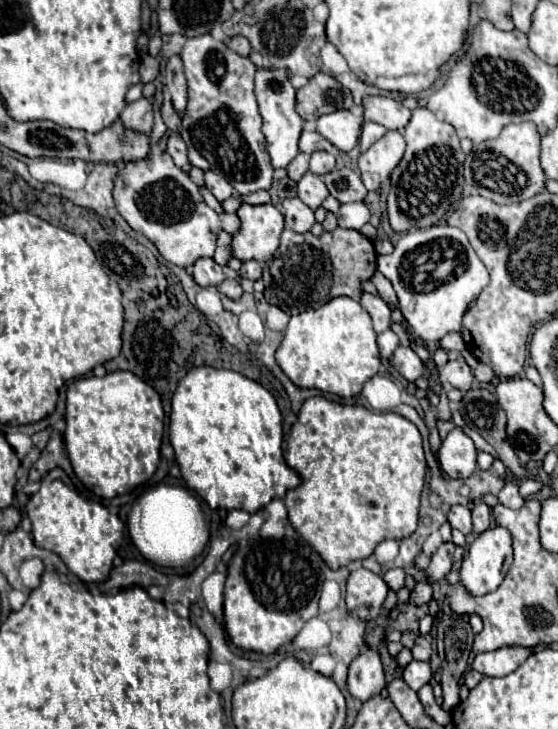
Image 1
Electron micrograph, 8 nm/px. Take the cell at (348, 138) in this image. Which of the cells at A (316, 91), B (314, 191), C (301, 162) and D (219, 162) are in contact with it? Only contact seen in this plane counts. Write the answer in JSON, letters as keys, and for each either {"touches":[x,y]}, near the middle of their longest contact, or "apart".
{"A":{"touches":[332,111]},"B":"apart","C":"apart","D":"apart"}

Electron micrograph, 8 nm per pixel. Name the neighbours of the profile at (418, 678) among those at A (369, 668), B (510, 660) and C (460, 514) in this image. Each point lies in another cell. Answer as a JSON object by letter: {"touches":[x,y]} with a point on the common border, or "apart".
{"A":"apart","B":"apart","C":"apart"}

